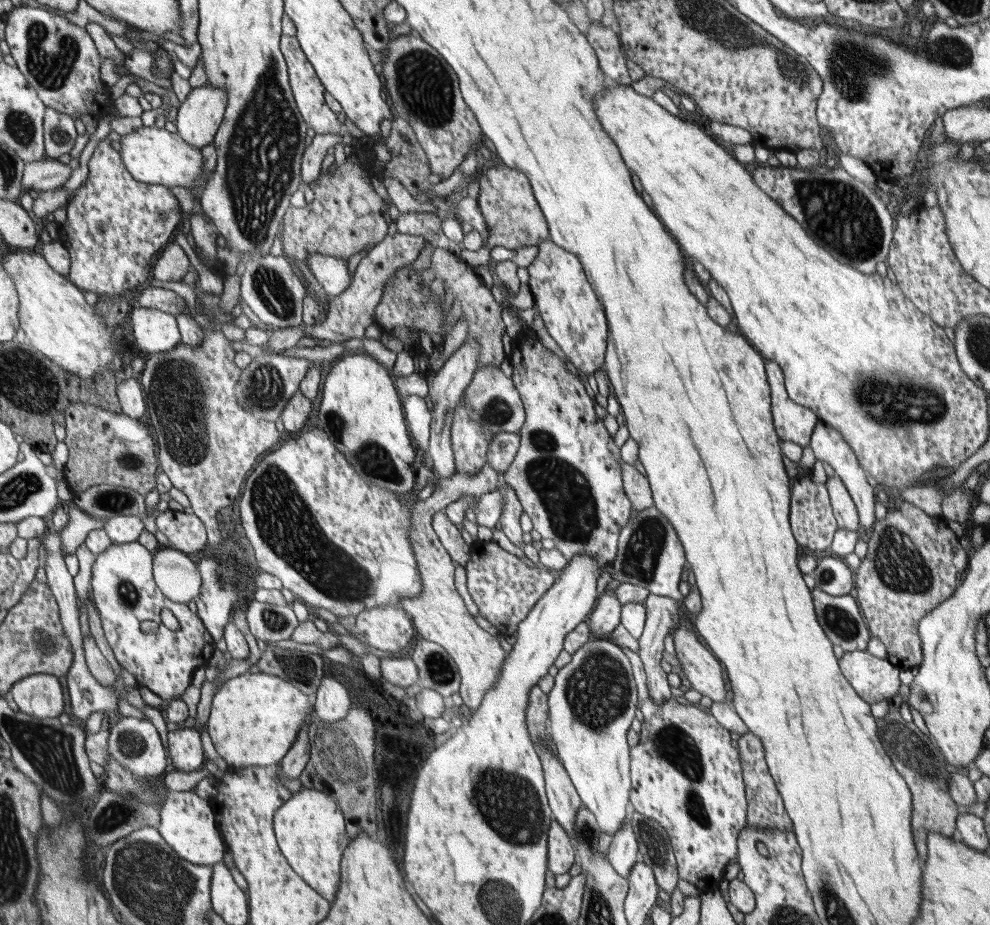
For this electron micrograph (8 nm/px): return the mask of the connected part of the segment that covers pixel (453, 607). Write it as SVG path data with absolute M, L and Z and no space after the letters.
M486 464L476 475L455 472L450 478L438 479L438 481L439 485L430 497L425 500L415 498L412 500L411 543L419 562L420 576L423 578L423 592L415 598L403 598L400 606L412 615L412 621L421 639L440 644L455 660L461 678L459 693L463 698L463 711L472 711L477 710L486 691L494 687L506 659L506 650L500 646L500 642L492 634L482 630L472 618L472 614L466 610L466 604L454 586L456 566L446 554L442 540L438 540L438 536L434 534L432 519L437 510L445 509L464 495L479 498L504 485L505 479L503 473Z

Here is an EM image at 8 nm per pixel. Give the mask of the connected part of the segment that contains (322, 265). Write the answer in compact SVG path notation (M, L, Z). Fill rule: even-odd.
M312 253L308 256L307 266L328 297L338 296L348 289L351 278L346 259Z

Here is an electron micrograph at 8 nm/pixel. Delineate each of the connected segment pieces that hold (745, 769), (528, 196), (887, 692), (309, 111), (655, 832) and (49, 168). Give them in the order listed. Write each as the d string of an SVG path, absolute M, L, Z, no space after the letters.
M751 732L741 735L738 748L742 765L742 774L745 782L746 798L748 803L747 826L759 829L793 830L793 822L786 812L785 806L776 783L769 773L769 766L765 761L765 751L760 738Z
M506 166L490 168L484 176L480 176L479 186L478 206L490 233L490 238L484 244L488 250L495 246L510 250L537 246L549 238L547 222L524 173Z
M867 651L846 652L839 659L840 672L848 680L860 698L864 699L869 705L881 700L891 702L900 691L900 669L897 669L887 658L876 658Z
M282 35L282 51L286 56L287 66L290 69L290 82L294 91L296 104L299 106L303 119L311 126L316 135L336 134L342 135L347 141L351 140L344 123L337 122L336 114L324 101L324 85L316 74L313 64L301 49L300 43L295 36Z
M633 809L628 813L628 819L639 844L642 862L654 871L658 887L672 894L677 888L679 874L669 834L659 822Z
M44 158L26 164L21 185L34 192L60 189L72 176L73 164L62 164L58 159Z

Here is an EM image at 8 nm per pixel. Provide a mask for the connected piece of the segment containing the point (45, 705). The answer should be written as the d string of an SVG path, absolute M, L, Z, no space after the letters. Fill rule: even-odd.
M34 674L16 682L9 691L24 714L36 718L56 718L64 710L62 684L50 674Z

